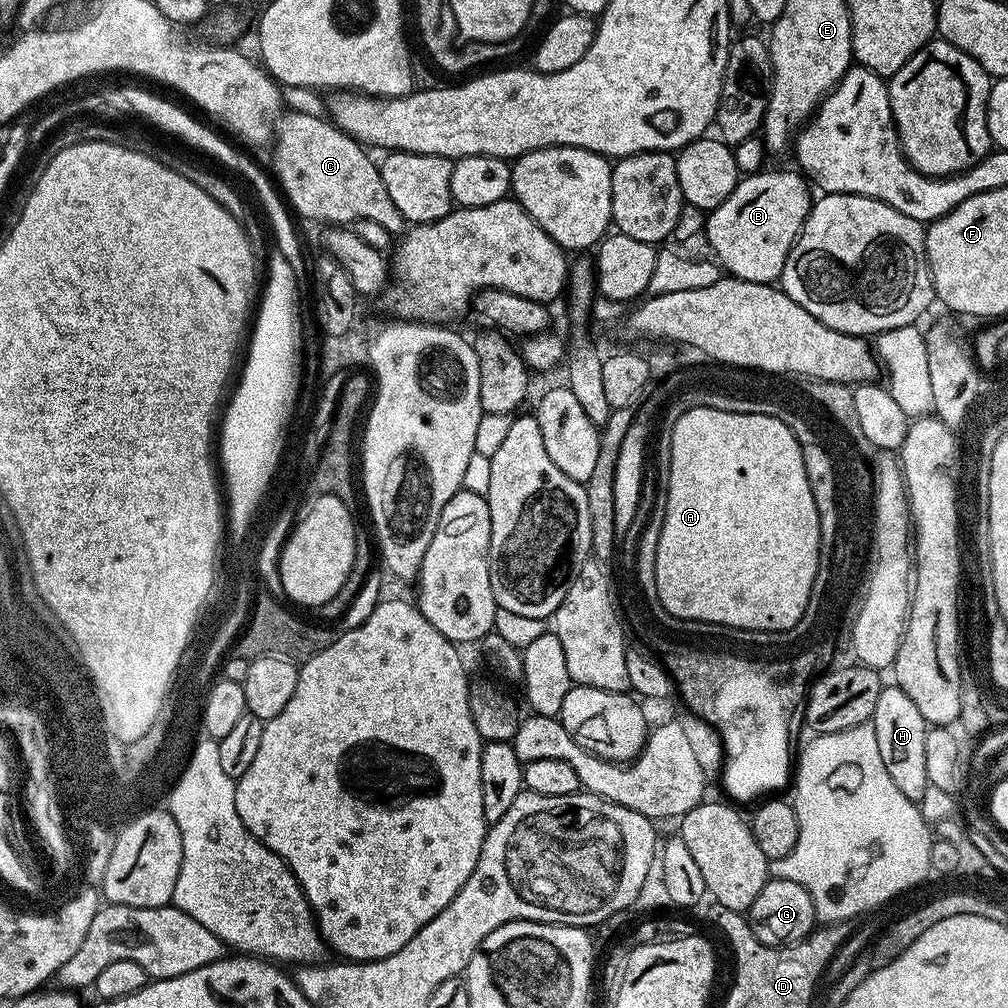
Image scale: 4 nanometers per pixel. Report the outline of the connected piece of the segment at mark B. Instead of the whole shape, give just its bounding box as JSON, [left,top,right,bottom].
[706,171,814,284]

